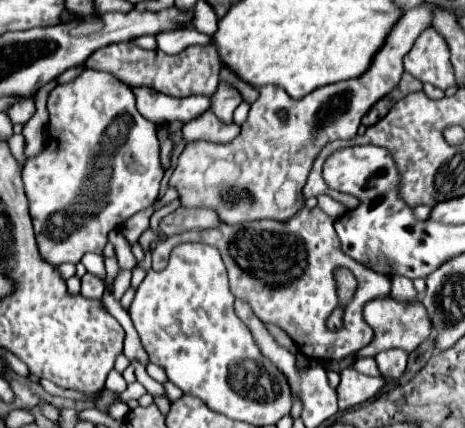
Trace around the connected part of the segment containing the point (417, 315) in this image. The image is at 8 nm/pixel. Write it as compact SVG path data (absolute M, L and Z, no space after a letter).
M392 295L368 301L364 305L364 321L372 327L374 337L364 349L358 351L358 357L374 357L376 353L392 349L392 347L402 347L406 351L414 351L432 331L430 317L420 301L404 303L404 301L396 301Z

